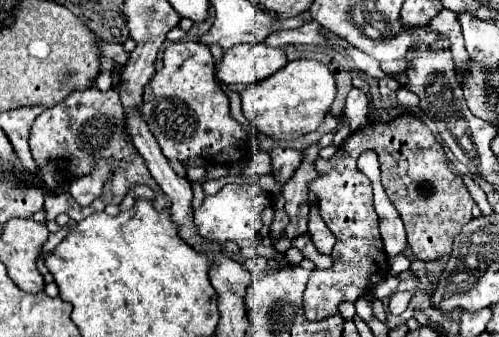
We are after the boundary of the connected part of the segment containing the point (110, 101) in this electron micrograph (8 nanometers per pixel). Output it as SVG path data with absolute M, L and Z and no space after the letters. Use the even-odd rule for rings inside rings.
M87 88L83 92L75 90L65 102L59 102L53 108L47 108L33 124L31 130L31 152L37 166L45 166L51 160L67 160L69 162L69 176L79 178L87 176L87 172L93 172L95 164L103 160L111 160L111 180L103 186L103 202L105 204L121 204L121 200L127 196L127 192L133 186L145 184L155 190L153 204L157 212L167 208L167 196L159 192L159 186L155 184L153 176L147 172L147 166L143 164L143 158L135 152L135 146L123 136L123 104L119 100L119 92L115 88L101 92L97 88Z

